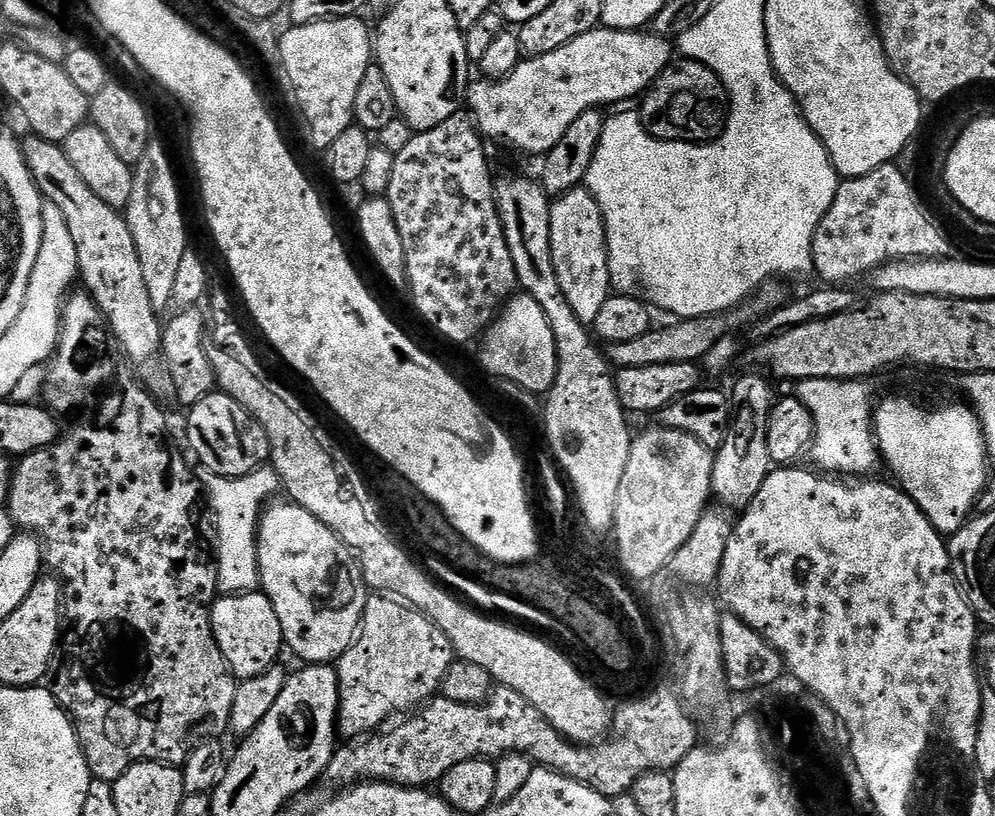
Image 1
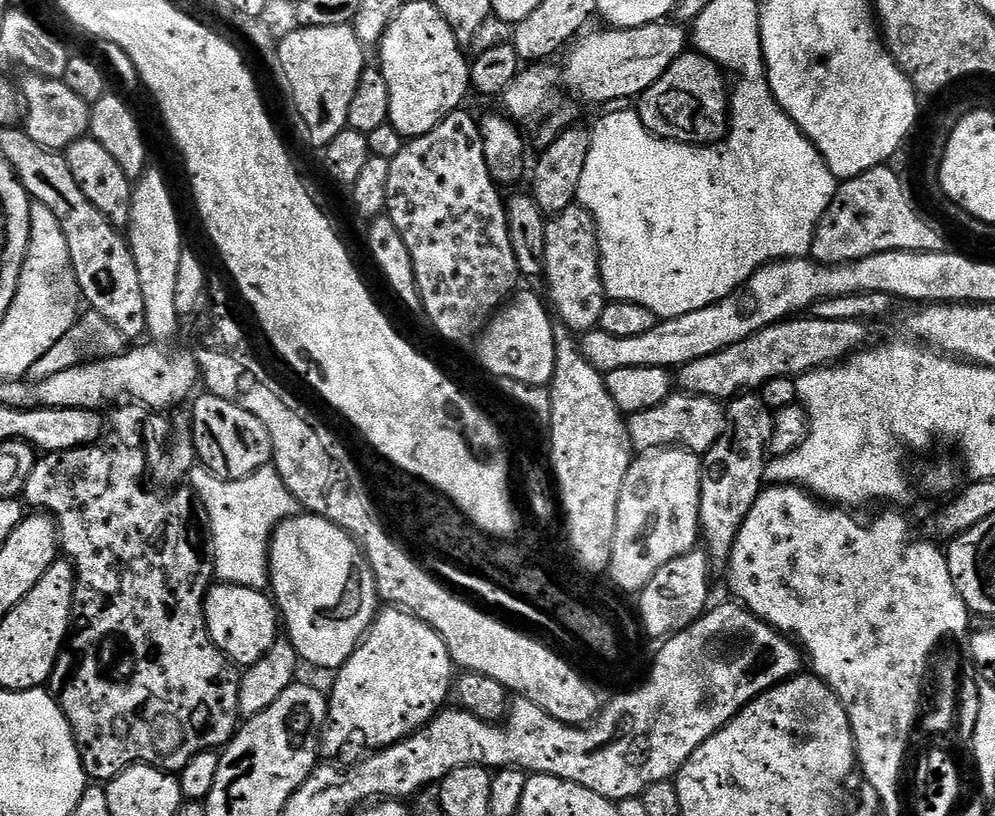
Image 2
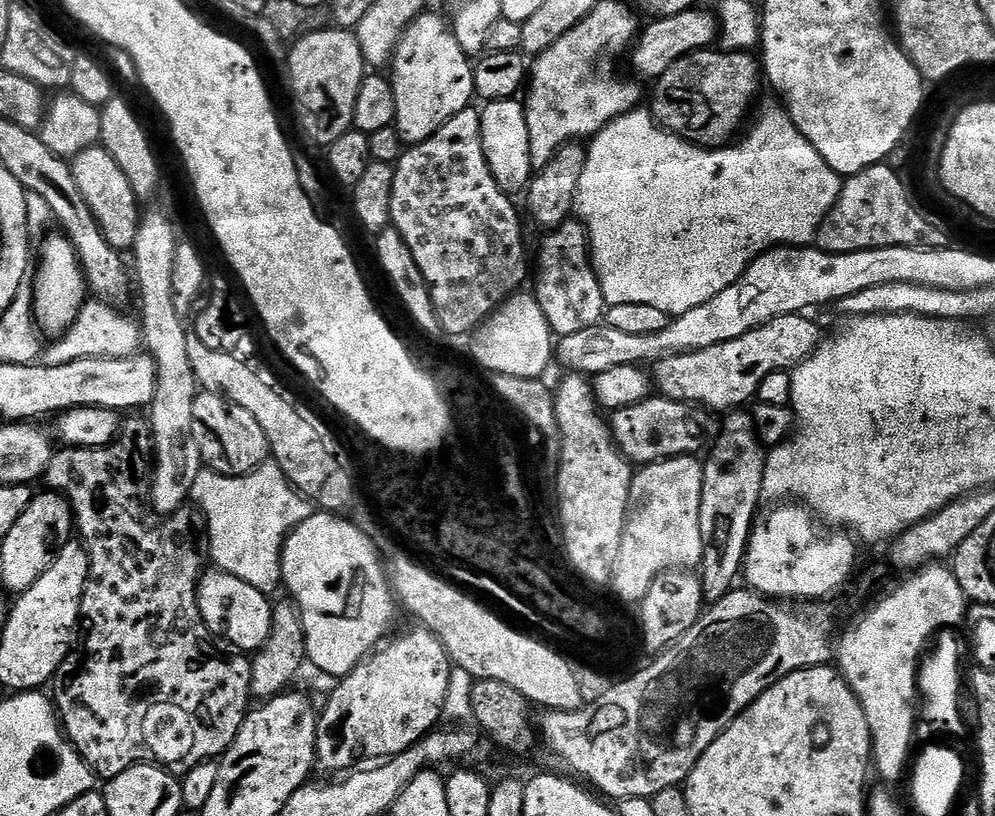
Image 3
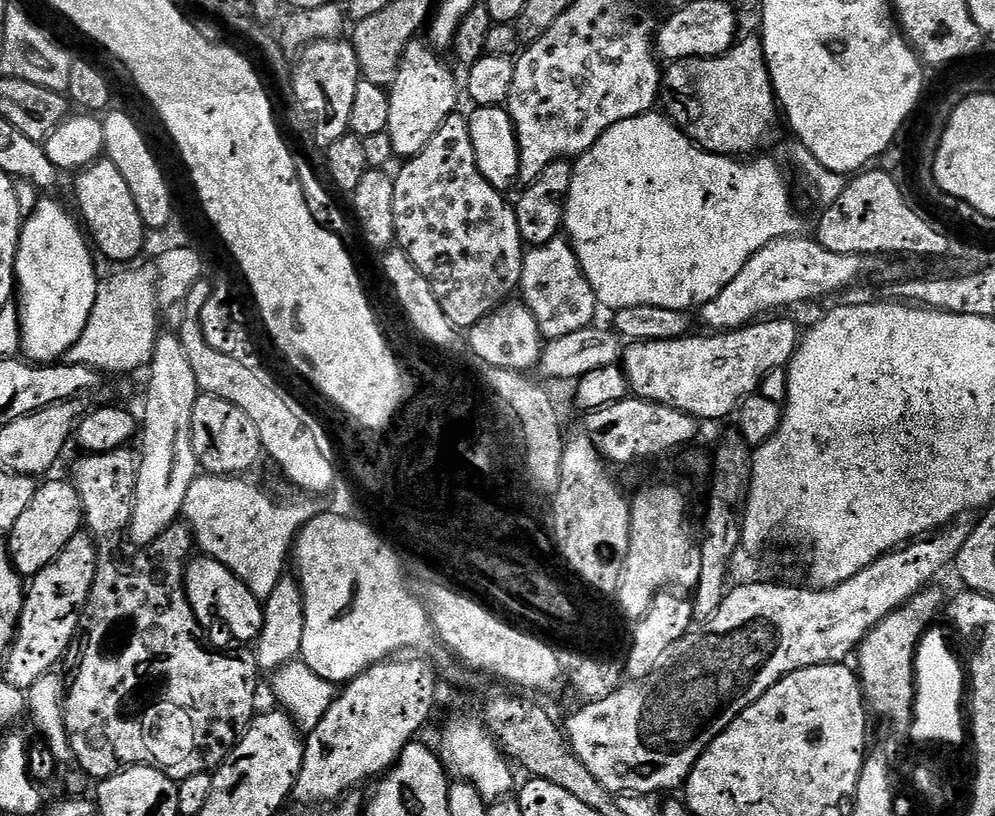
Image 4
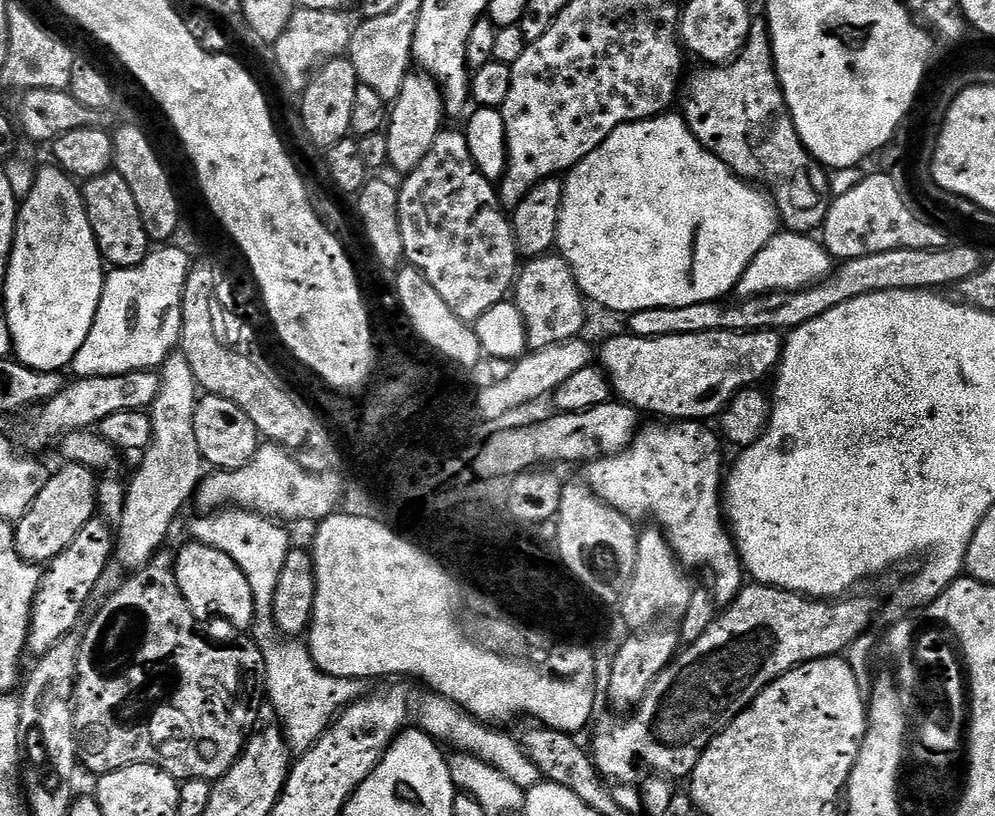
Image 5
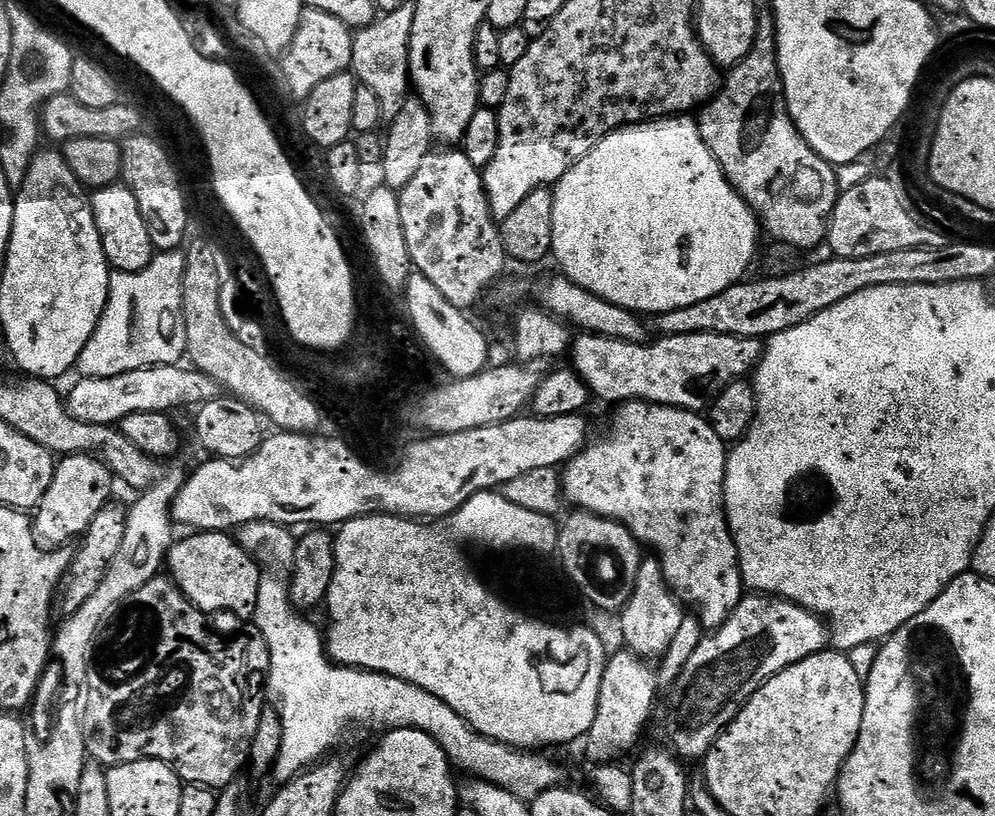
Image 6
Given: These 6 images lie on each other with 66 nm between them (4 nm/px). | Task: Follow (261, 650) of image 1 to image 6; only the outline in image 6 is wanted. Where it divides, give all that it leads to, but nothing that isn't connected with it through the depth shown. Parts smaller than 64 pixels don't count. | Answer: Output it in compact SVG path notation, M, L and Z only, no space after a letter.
M196 532L185 536L188 536L185 540L177 539L168 549L166 561L167 571L184 593L184 597L205 614L233 612L236 616L255 617L258 586L262 575L259 563L233 537L231 540L228 532Z

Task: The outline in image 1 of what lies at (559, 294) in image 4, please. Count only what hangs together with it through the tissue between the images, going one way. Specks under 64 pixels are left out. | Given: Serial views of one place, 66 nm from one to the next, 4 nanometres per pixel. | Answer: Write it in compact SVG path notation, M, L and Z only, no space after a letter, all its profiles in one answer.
M584 186L570 190L565 196L555 197L551 206L550 254L554 262L554 274L558 274L558 286L562 286L566 302L570 302L570 310L578 314L585 326L591 326L594 318L598 318L606 298L614 292L602 210Z

